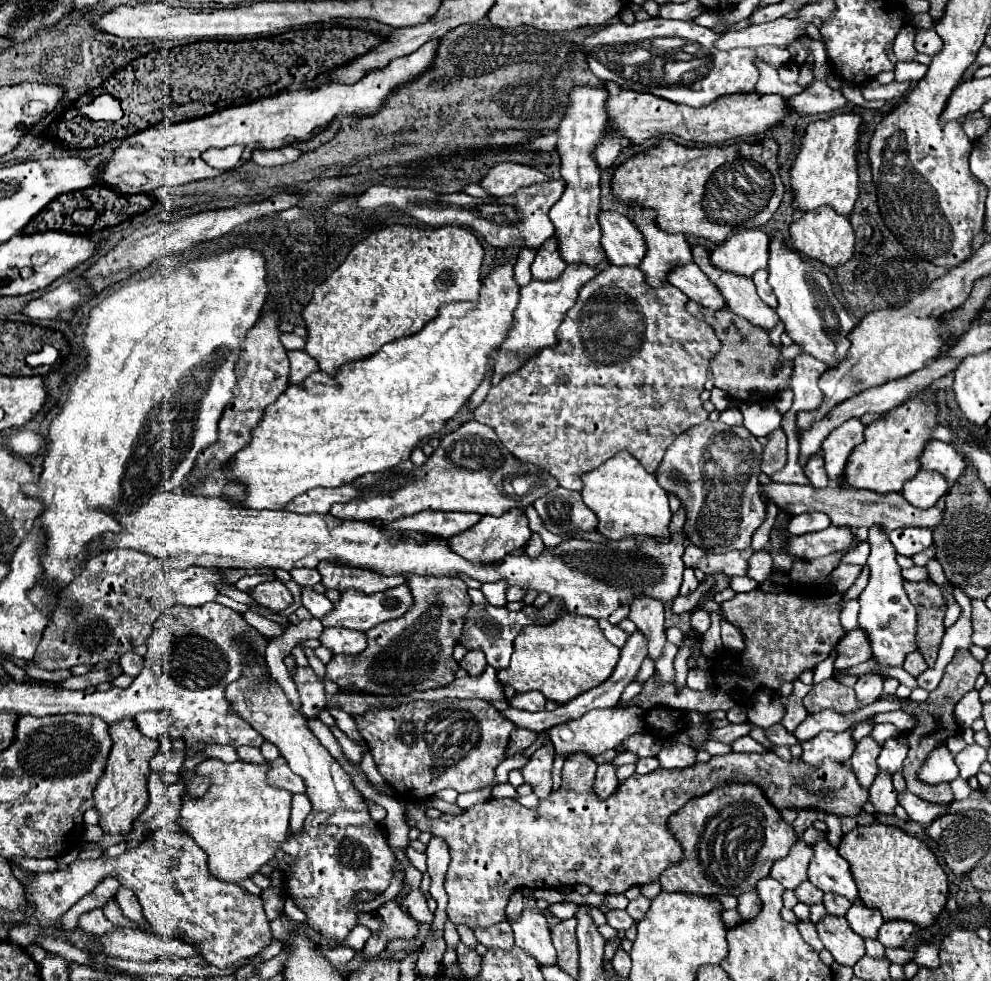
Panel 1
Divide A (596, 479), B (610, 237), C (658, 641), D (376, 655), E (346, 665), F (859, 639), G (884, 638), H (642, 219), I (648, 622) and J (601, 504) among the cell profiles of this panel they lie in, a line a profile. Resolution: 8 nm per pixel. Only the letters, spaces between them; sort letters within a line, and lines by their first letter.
A J
B
C I
D E
F
G
H

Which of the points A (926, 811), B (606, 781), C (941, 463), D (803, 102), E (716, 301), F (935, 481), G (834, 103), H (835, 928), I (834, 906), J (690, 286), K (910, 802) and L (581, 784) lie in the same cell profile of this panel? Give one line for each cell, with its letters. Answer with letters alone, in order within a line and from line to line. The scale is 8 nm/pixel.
A K
B
C
D G
E J
F
H
I
L

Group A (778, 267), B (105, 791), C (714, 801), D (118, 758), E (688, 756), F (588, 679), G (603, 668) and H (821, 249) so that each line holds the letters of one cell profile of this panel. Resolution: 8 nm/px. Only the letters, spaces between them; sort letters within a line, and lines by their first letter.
A
B D
C
E
F G
H

